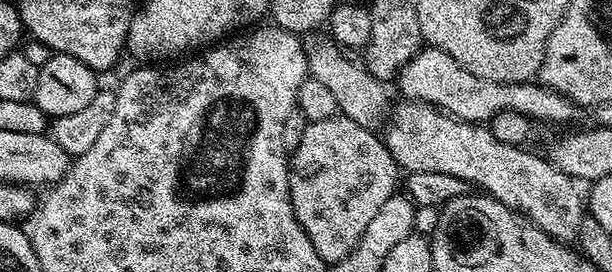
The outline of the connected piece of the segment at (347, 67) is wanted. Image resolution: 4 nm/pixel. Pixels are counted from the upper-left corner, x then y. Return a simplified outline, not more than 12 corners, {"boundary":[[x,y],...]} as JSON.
{"boundary":[[323,33],[303,39],[310,78],[357,125],[389,111],[384,80]]}

